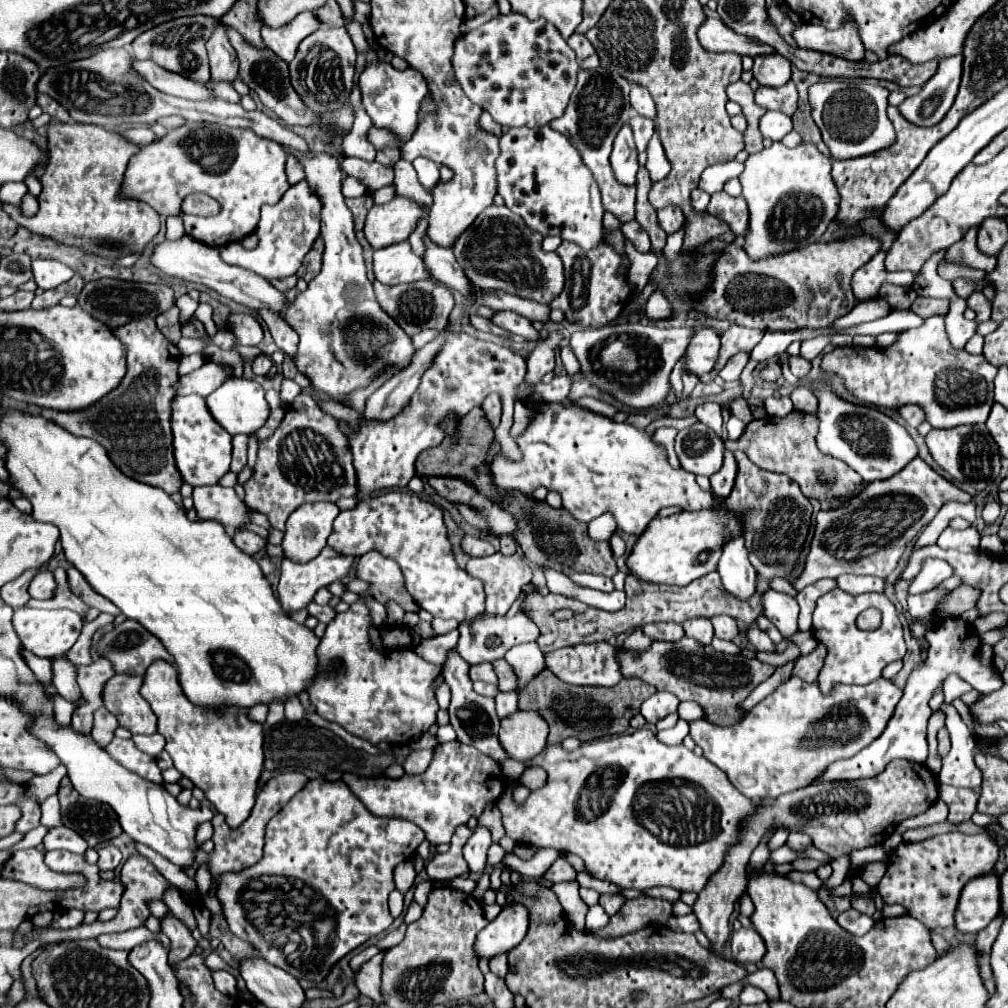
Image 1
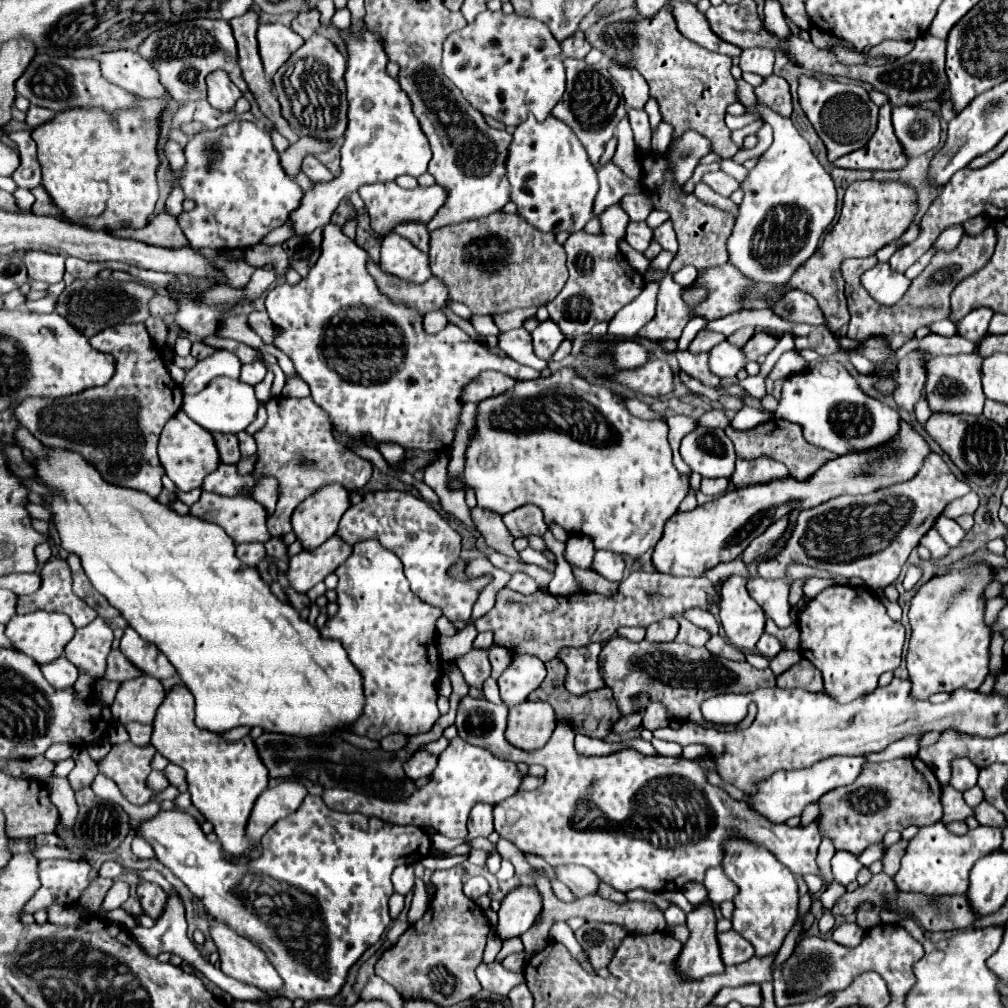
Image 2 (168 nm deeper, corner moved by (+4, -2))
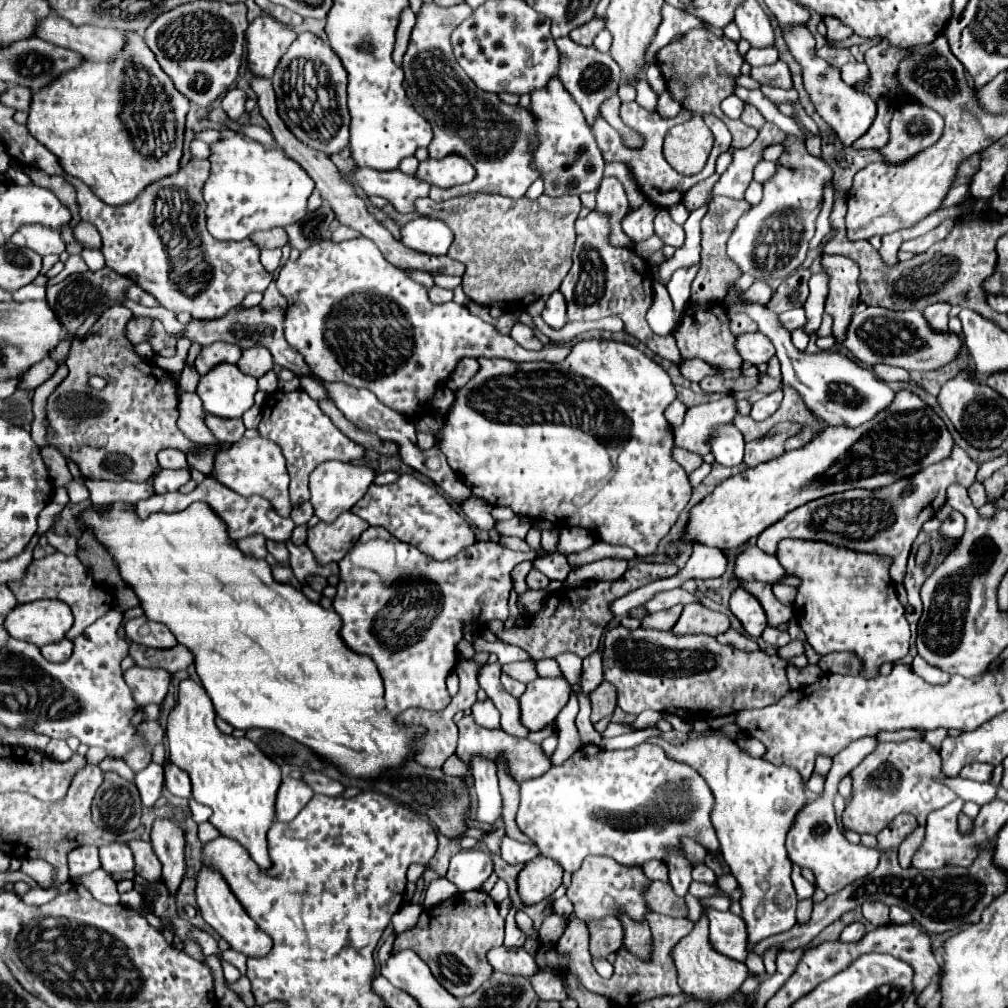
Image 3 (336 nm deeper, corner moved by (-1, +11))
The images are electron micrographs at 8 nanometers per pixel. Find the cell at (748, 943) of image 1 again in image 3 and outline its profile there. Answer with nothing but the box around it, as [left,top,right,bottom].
[705,909,747,961]

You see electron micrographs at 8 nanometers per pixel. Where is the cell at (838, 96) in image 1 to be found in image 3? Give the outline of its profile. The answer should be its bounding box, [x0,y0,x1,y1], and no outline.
[783,25,877,145]

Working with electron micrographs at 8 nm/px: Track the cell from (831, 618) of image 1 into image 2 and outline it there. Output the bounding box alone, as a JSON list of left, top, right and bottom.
[800,586,904,704]

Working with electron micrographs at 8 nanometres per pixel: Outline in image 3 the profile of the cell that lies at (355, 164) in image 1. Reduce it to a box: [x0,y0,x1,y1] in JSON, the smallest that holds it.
[417,155,475,187]

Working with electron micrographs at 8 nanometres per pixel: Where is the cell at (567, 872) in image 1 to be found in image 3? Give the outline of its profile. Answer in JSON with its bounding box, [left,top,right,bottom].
[567,857,651,921]

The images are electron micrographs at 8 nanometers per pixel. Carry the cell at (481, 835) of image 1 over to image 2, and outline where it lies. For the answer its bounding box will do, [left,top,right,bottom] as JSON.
[468,804,494,838]

